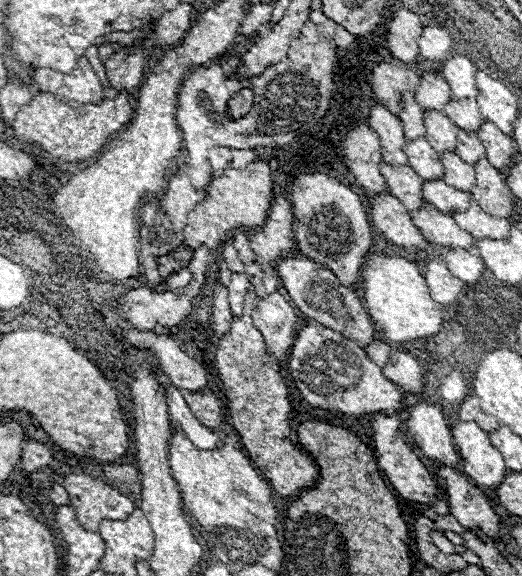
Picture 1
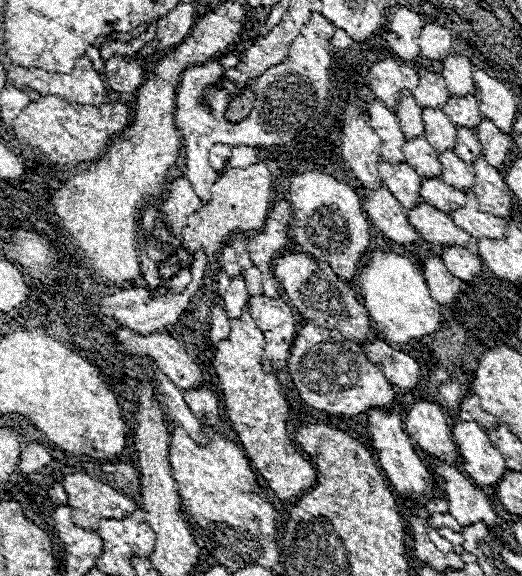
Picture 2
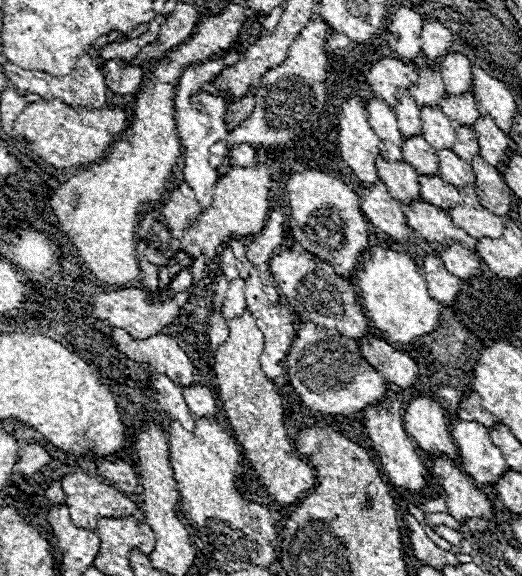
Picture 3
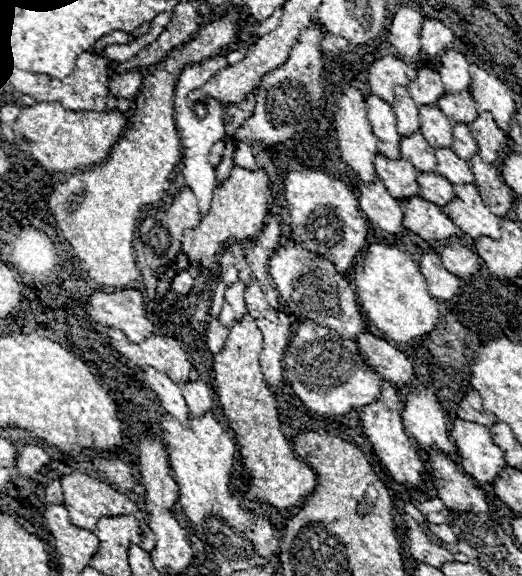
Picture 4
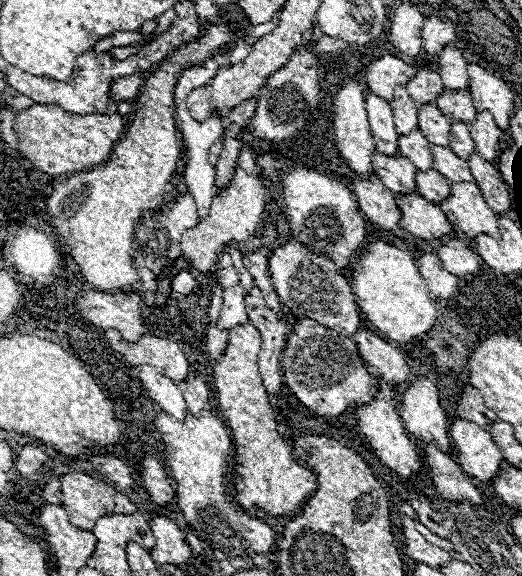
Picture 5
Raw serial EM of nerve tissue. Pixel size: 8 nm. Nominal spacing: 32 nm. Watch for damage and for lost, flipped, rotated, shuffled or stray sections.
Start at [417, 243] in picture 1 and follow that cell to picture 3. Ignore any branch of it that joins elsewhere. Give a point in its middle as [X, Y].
[386, 213]

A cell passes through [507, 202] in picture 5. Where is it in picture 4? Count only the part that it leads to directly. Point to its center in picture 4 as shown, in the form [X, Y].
[497, 196]

